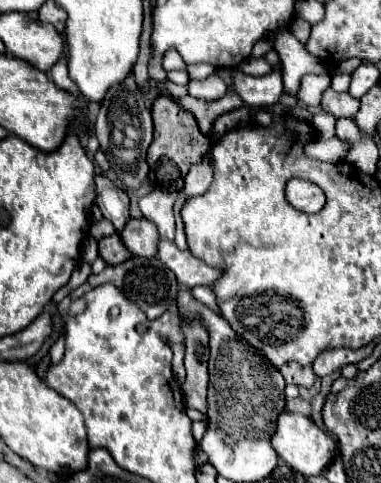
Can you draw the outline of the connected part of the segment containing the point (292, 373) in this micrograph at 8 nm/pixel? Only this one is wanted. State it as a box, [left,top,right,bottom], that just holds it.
[280,362,316,388]

